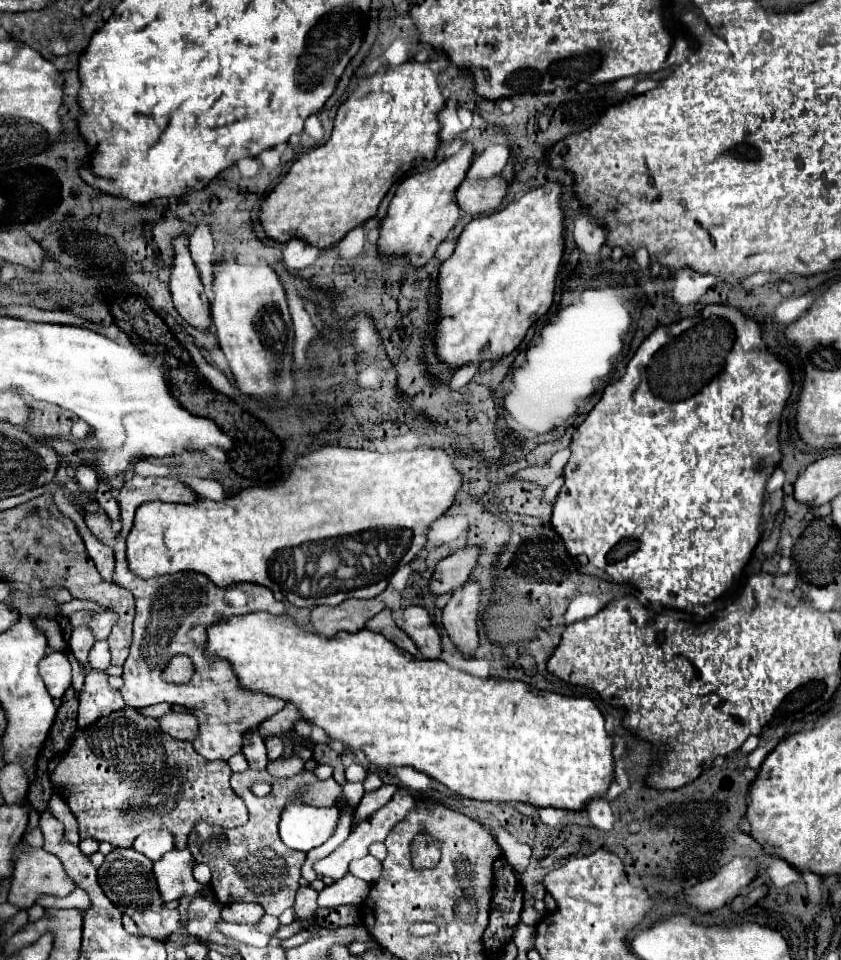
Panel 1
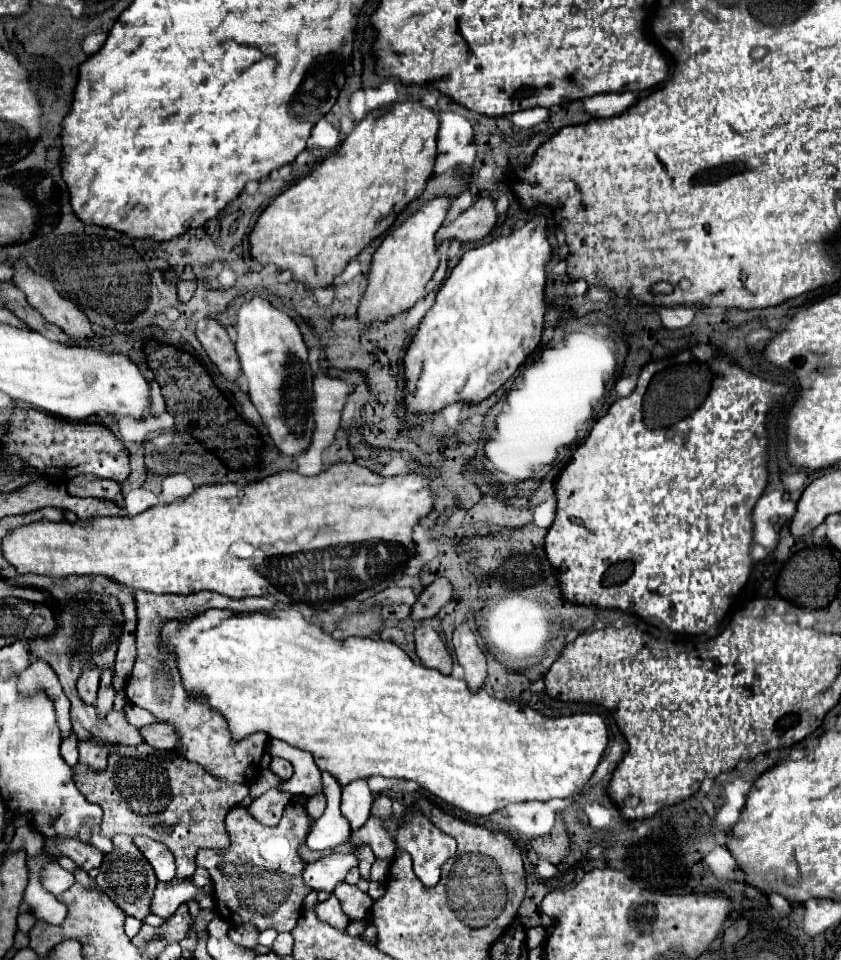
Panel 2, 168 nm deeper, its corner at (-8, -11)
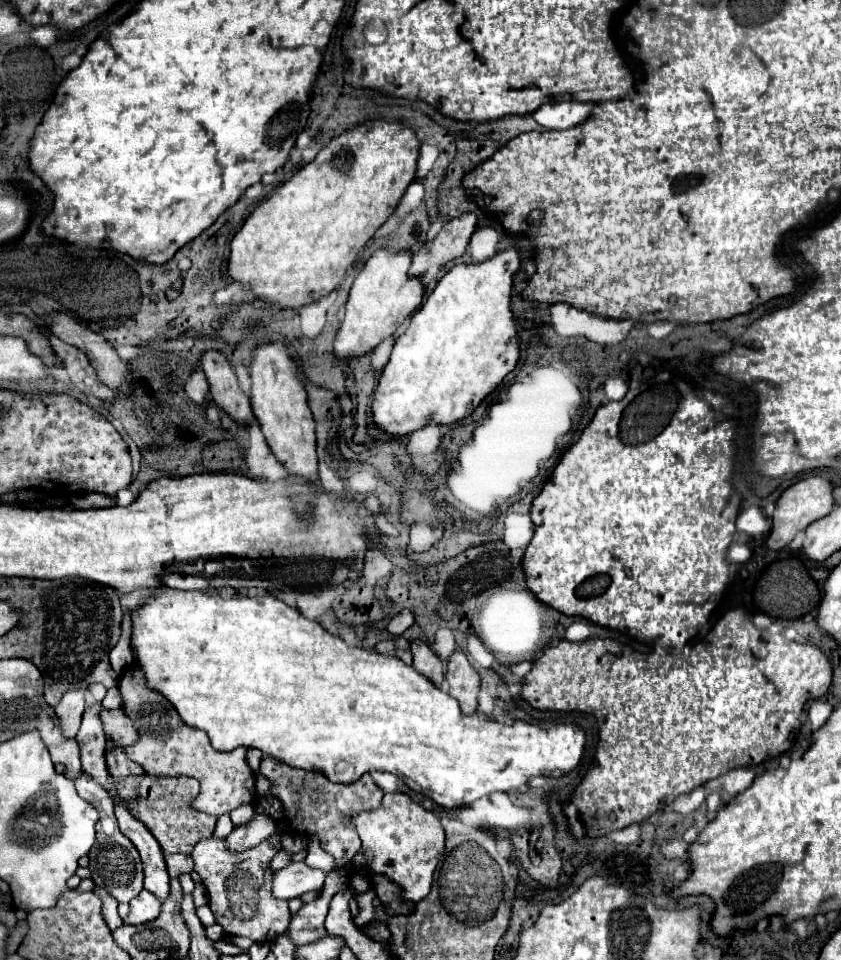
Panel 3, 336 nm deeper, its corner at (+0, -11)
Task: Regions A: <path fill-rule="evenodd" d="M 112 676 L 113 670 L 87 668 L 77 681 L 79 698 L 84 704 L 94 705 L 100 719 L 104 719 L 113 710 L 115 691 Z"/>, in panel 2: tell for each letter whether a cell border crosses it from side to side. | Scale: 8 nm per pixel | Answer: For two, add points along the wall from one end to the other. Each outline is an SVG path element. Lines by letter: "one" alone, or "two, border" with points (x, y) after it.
A: two, border (101, 670), (98, 687), (94, 704)

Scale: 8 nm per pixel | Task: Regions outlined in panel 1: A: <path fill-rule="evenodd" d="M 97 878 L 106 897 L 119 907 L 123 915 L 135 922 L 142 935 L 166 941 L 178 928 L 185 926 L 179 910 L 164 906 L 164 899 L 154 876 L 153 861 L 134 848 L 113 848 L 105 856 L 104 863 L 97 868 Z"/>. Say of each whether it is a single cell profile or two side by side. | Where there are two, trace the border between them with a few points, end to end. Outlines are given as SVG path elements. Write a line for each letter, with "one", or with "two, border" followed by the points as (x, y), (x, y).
A: one

